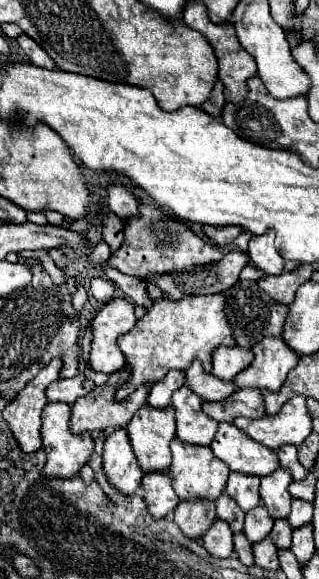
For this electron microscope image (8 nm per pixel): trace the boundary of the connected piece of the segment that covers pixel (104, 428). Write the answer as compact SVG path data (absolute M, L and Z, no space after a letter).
M122 368L114 374L110 374L108 382L102 386L96 386L90 394L86 394L84 398L78 398L72 406L72 418L70 418L70 432L72 434L84 434L84 432L108 432L116 430L116 428L126 428L128 422L132 420L132 416L146 404L146 396L148 396L148 386L140 386L140 390L132 392L132 398L126 398L124 402L116 402L114 394L120 388L120 384L128 382L130 378L130 370Z

